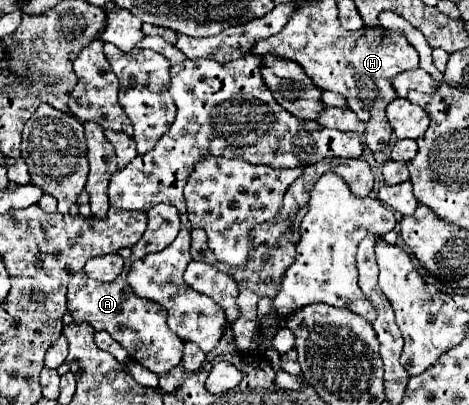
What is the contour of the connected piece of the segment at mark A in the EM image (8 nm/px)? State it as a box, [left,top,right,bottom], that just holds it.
[67,260,183,376]

